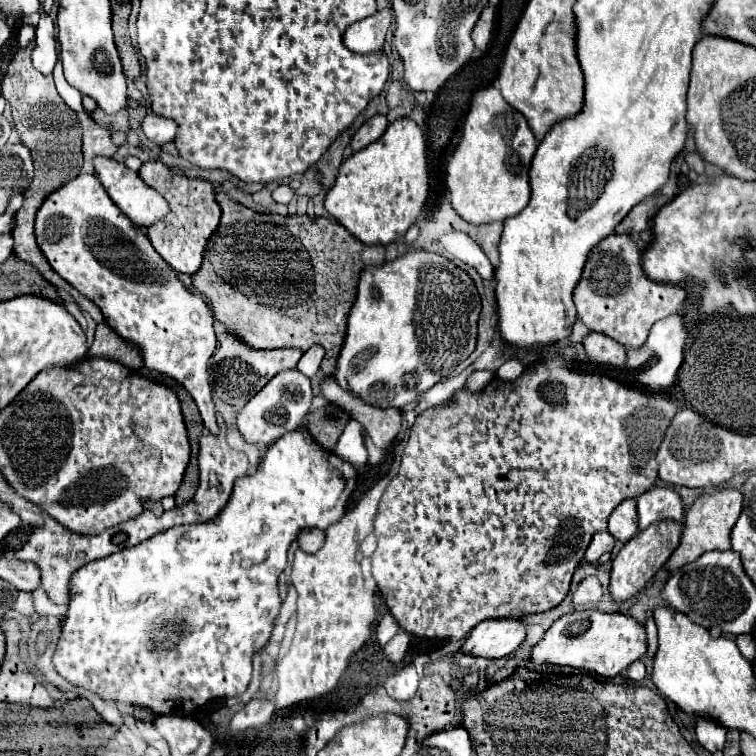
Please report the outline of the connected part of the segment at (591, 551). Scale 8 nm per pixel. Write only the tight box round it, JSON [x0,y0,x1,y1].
[584,531,614,563]

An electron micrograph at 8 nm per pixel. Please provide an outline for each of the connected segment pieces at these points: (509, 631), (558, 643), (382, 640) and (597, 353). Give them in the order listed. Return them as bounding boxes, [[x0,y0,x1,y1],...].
[[462,619,526,659],[530,611,648,677],[376,613,398,645],[582,333,626,367]]

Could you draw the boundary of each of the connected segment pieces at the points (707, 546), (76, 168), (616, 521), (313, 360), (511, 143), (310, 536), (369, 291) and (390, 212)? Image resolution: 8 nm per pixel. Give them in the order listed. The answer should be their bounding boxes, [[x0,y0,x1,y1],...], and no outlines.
[[666,487,744,571],[2,51,104,323],[608,499,638,543],[298,347,324,377],[446,87,538,225],[298,529,326,553],[334,249,482,409],[324,119,432,245]]

